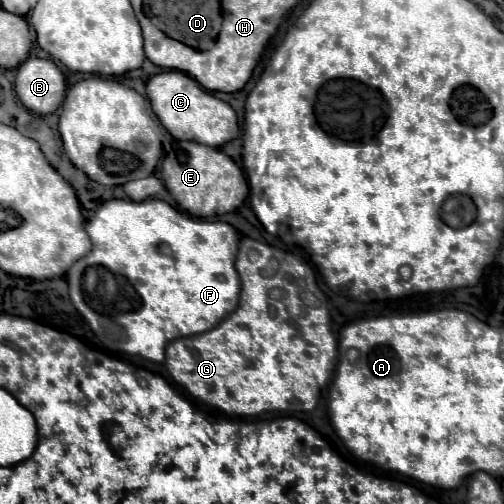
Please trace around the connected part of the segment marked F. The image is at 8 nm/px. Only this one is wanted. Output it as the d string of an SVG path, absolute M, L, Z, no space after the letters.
M110 199L110 201L100 205L100 209L94 213L94 217L90 221L86 221L86 233L90 235L92 251L86 257L82 257L80 261L76 261L76 265L72 265L72 269L68 269L68 273L66 273L70 301L72 301L72 305L76 305L78 313L88 321L88 325L96 333L96 337L112 351L122 351L122 353L128 353L128 355L140 355L140 357L150 359L154 363L162 363L164 361L164 349L170 341L174 341L178 337L188 337L188 335L196 335L196 333L204 333L204 331L212 329L224 317L228 317L238 305L240 279L238 279L238 273L236 273L236 267L234 267L234 259L236 259L240 235L228 223L192 219L192 217L176 211L166 201L160 201L160 199L144 199L144 201Z

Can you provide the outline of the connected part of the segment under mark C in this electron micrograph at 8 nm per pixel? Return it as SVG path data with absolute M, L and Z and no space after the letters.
M164 71L152 75L146 83L146 95L152 111L174 139L188 139L210 147L220 147L238 135L238 119L234 109L222 99L204 91L192 77L180 71Z

